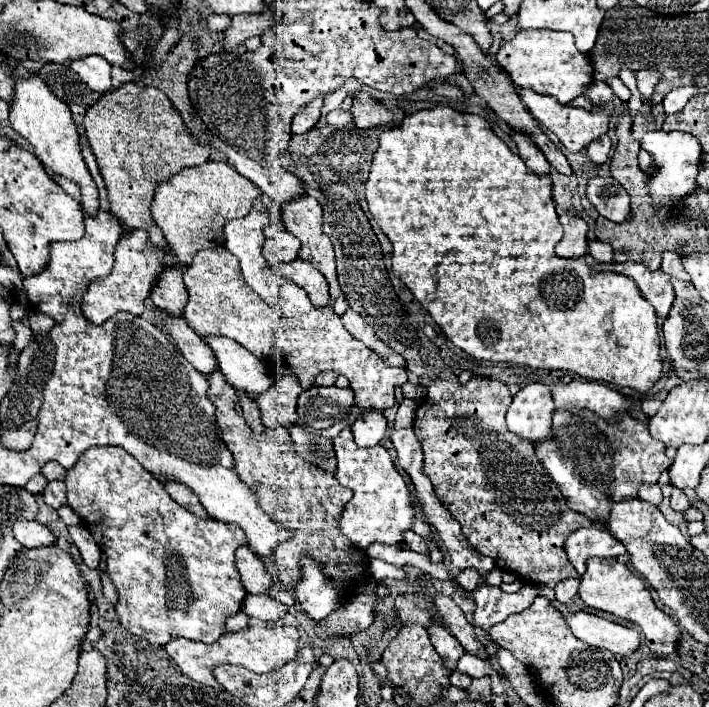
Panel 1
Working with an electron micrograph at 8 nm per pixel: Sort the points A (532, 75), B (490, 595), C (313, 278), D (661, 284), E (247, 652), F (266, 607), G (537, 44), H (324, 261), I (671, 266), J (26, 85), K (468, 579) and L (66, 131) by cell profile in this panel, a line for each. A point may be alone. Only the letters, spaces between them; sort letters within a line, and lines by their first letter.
A G
B
C
D
E
F
H
I
J L
K

